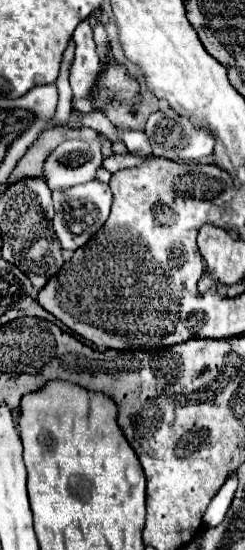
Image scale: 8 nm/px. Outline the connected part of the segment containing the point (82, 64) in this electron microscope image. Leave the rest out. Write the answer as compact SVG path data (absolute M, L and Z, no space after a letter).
M82 21L72 35L76 43L76 57L70 69L70 85L74 97L88 97L94 87L94 79L100 69L100 57L96 53L96 43L92 35L92 27L88 21Z

